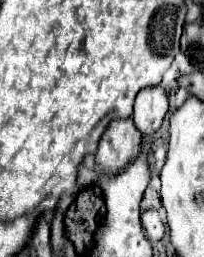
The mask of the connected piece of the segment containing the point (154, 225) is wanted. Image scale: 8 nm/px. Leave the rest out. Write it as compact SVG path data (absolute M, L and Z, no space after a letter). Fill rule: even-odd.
M147 209L141 213L141 223L143 223L143 229L147 233L147 237L151 241L159 241L163 237L163 223L161 223L161 217L159 217L159 211L157 209Z

